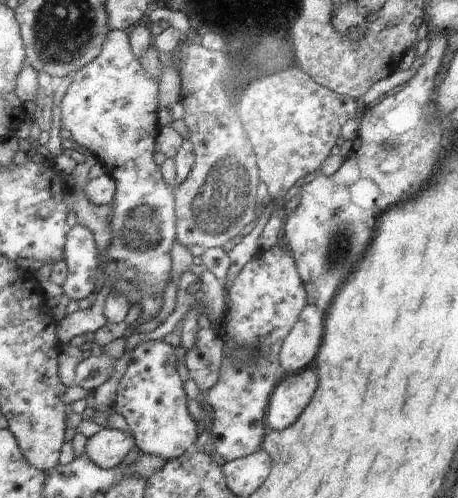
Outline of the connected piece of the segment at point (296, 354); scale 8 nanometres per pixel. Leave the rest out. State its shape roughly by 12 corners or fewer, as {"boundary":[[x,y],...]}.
{"boundary":[[305,305],[283,338],[284,374],[312,367],[324,315]]}

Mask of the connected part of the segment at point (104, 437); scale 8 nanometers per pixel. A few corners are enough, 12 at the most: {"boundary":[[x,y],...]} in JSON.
{"boundary":[[101,428],[86,455],[99,468],[123,463],[137,446],[133,433]]}

